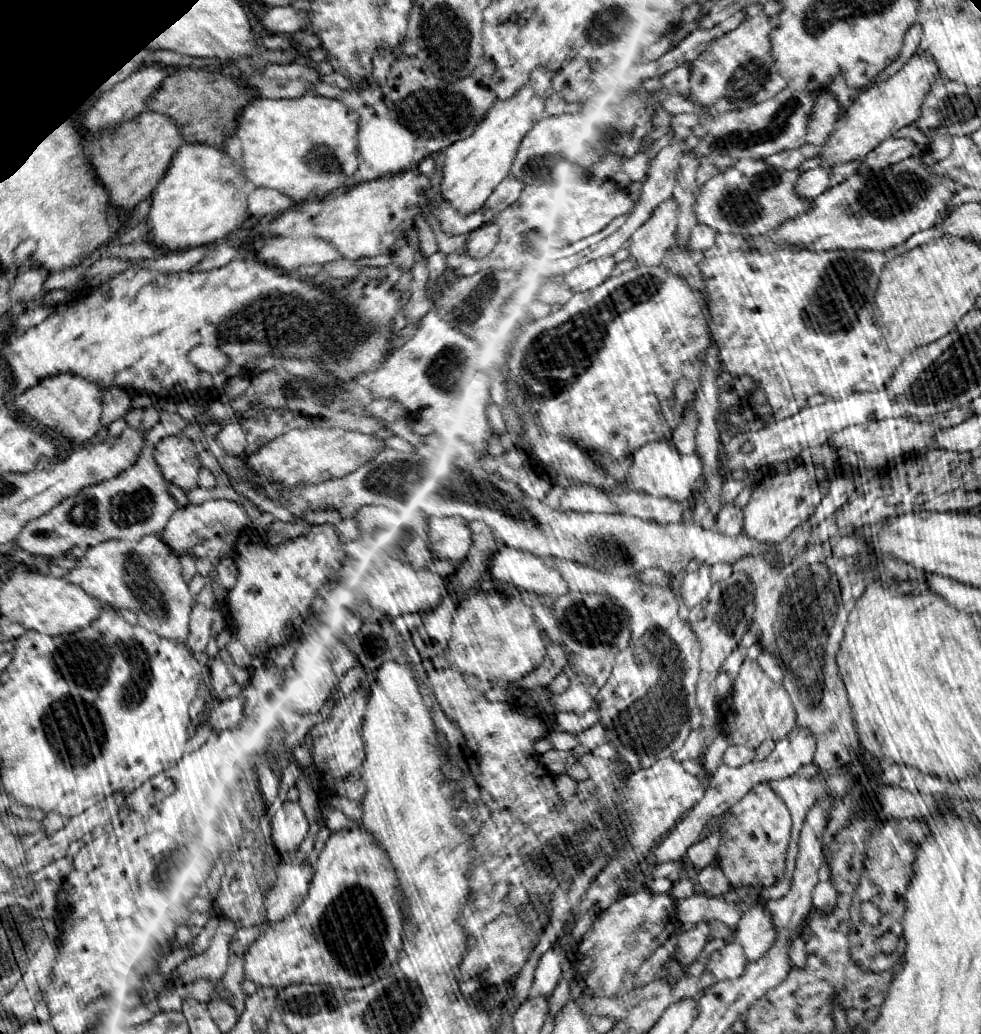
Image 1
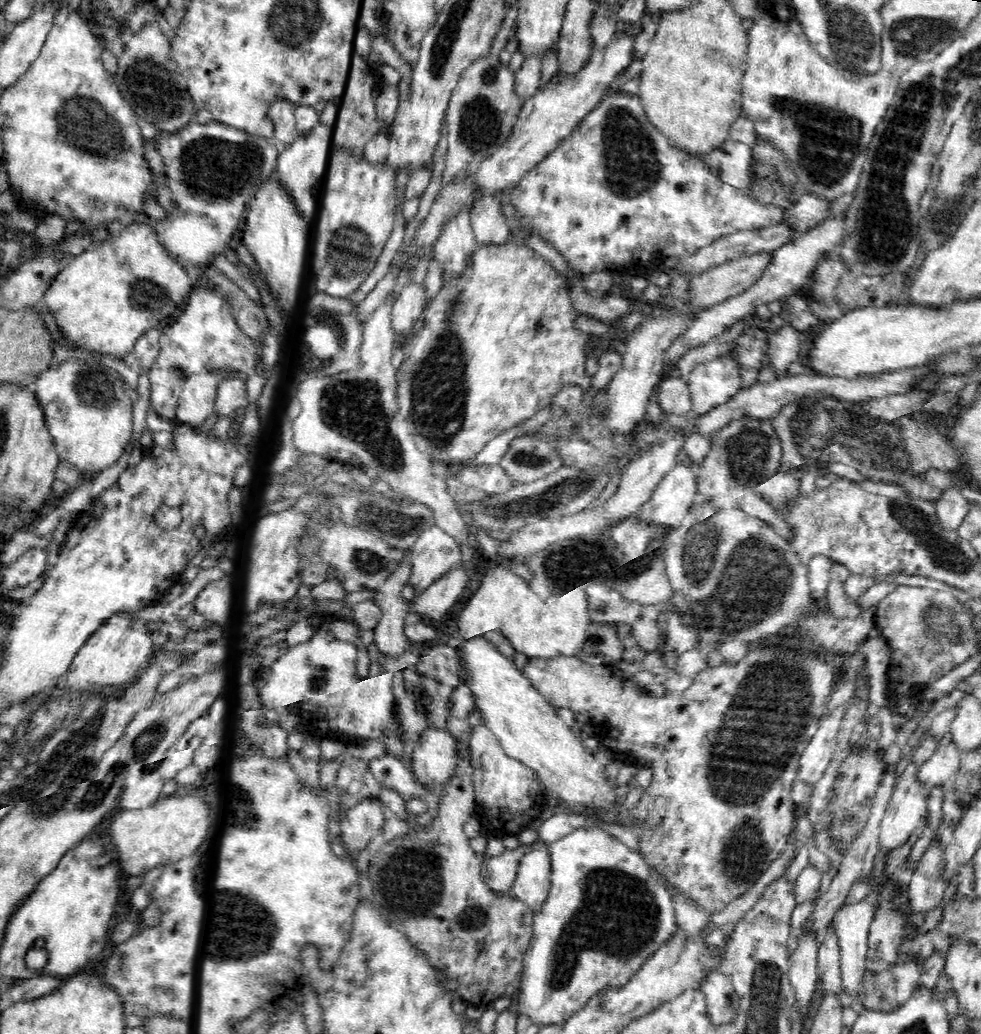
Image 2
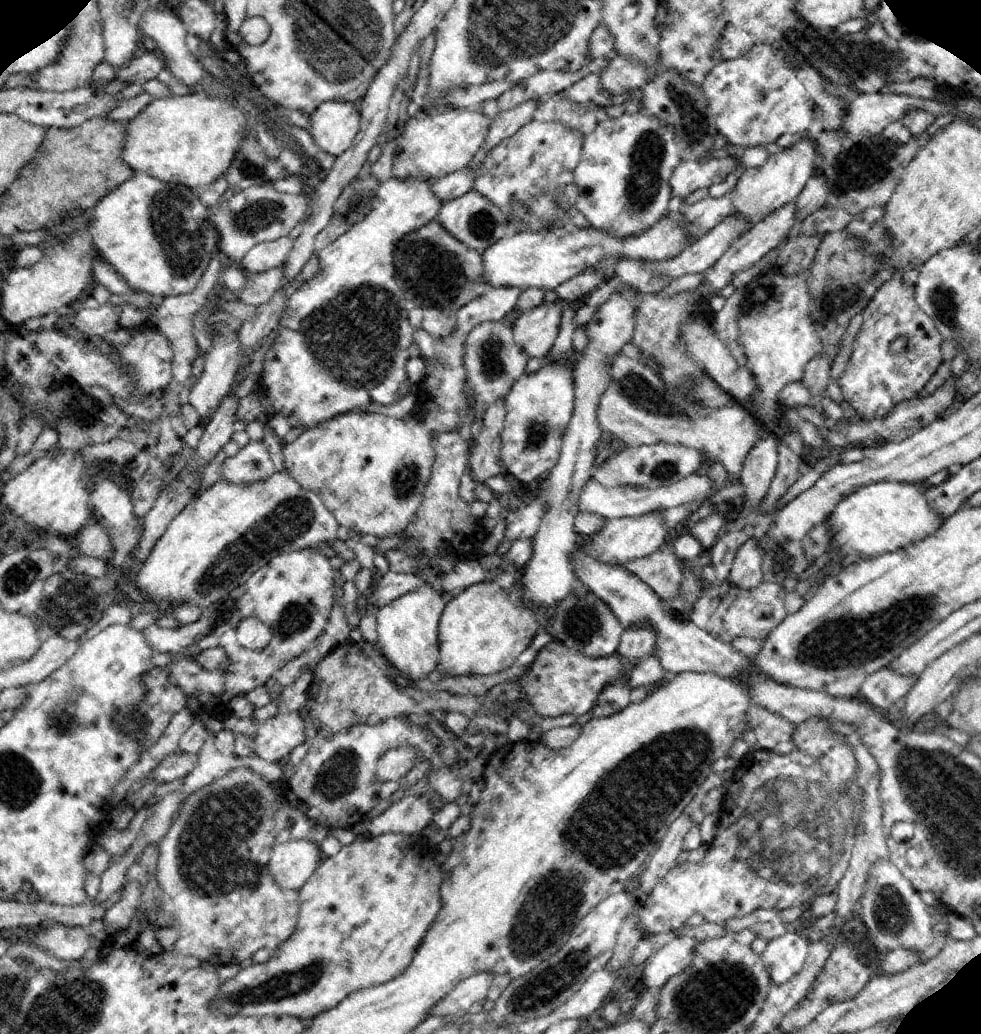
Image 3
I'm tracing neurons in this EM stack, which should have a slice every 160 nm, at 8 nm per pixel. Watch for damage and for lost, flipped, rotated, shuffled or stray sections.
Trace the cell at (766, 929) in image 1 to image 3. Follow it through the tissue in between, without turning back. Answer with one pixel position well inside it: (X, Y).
(784, 956)

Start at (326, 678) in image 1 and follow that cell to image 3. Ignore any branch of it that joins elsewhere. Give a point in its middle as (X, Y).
(279, 735)

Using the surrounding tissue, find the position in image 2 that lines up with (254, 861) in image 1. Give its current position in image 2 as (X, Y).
(492, 920)

